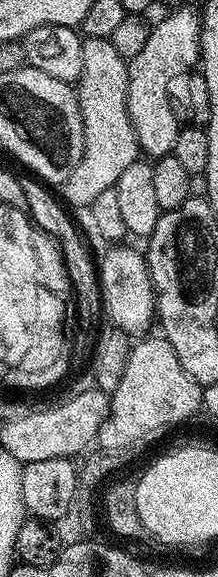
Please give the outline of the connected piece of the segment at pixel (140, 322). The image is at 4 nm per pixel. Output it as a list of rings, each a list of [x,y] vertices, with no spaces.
[[[120,243],[98,261],[100,275],[100,300],[102,313],[108,317],[113,326],[129,335],[144,335],[153,328],[156,321],[156,293],[152,289],[152,280],[148,263],[143,252],[136,249],[127,249],[127,244]]]

